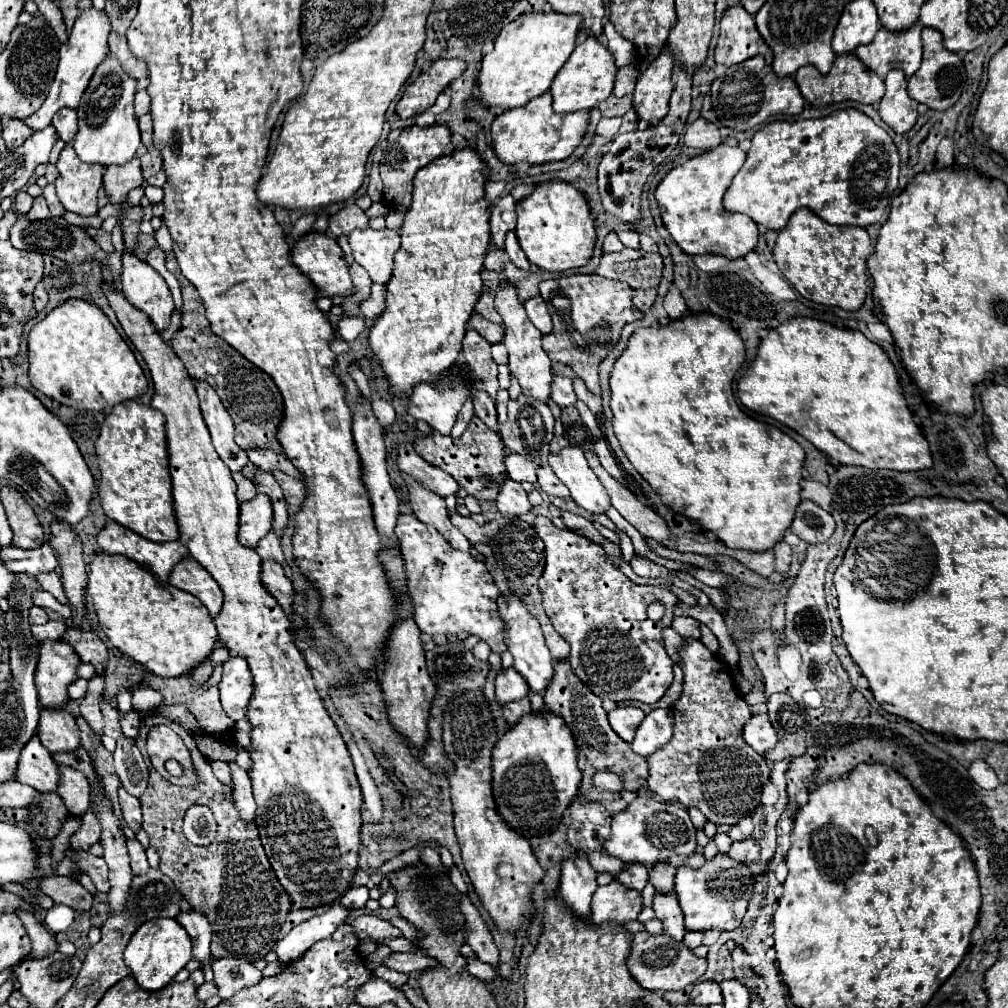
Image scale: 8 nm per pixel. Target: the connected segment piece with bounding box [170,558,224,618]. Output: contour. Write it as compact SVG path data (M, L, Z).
M184 558L184 562L178 562L170 574L170 584L174 588L180 588L184 592L194 594L210 612L212 618L216 618L220 606L222 606L222 594L220 586L216 586L216 580L210 574L204 574L192 558Z

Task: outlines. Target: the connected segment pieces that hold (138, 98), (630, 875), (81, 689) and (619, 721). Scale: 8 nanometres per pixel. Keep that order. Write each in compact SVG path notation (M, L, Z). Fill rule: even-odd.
M140 88L134 96L134 112L136 116L142 116L142 114L148 114L148 106L150 106L150 98L148 98L148 92L144 88Z
M624 866L624 870L616 876L618 882L622 882L626 888L642 892L648 882L648 870L644 866Z
M82 678L74 680L74 682L70 684L70 688L68 688L68 694L70 694L72 700L80 700L80 698L86 694L86 680L82 680Z
M618 706L616 710L608 712L608 722L612 726L612 730L624 740L624 742L632 742L640 722L644 720L644 712L636 706Z

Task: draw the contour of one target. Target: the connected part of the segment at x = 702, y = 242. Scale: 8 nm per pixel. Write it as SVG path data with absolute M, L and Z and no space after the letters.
M720 144L688 162L672 168L656 188L656 200L662 212L662 222L672 240L684 254L724 254L728 258L746 256L758 244L758 226L746 214L728 212L722 206L724 192L732 178L742 168L746 152L738 146Z

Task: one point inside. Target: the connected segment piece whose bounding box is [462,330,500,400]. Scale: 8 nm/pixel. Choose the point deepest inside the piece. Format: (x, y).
(476, 351)

